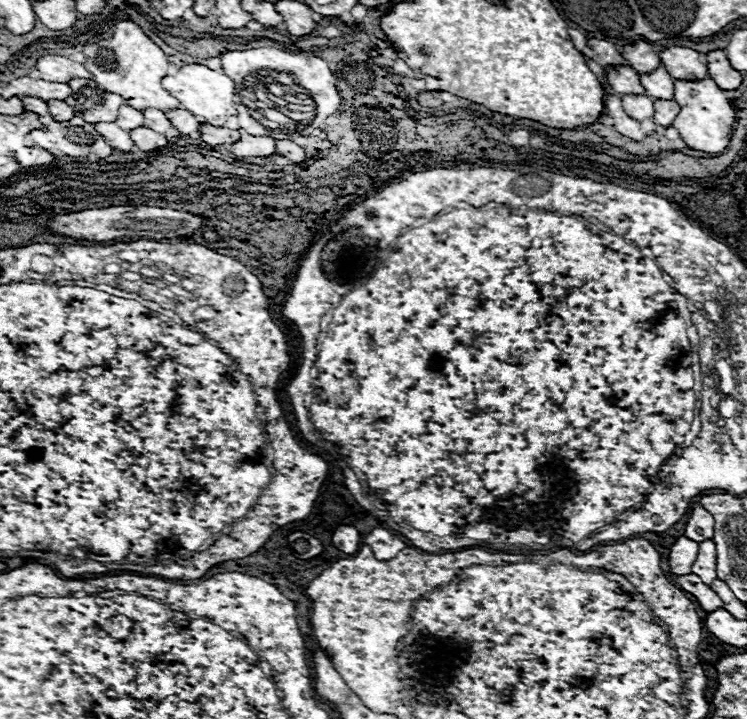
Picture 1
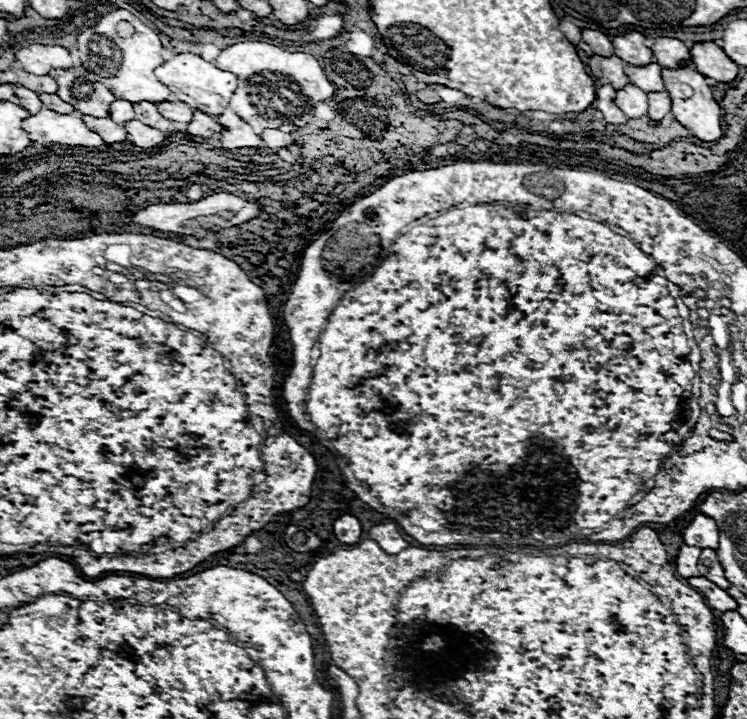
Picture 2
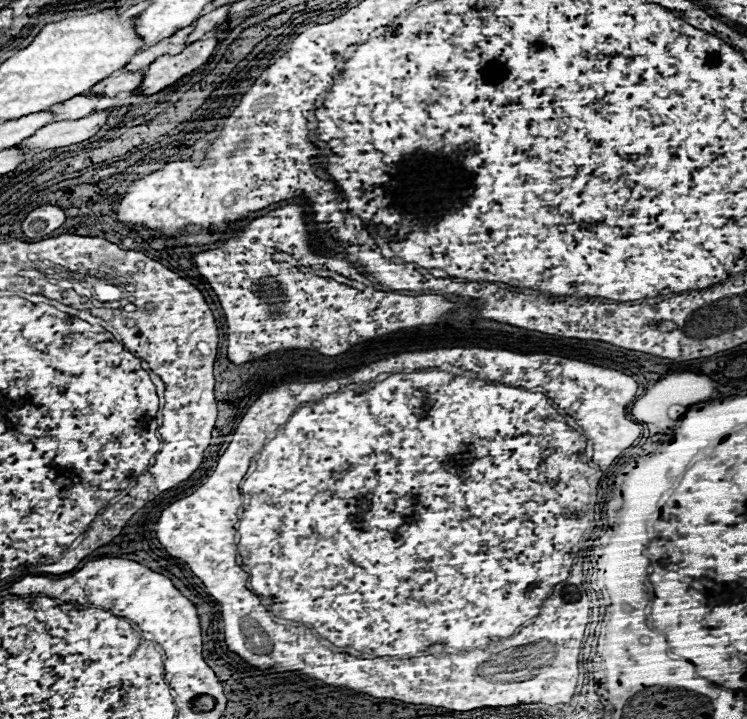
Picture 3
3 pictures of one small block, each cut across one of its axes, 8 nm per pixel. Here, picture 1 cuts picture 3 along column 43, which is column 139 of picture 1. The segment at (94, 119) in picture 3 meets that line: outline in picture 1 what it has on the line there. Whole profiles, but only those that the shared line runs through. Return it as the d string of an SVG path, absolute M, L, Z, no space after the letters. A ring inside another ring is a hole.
M146 126L132 130L132 132L130 132L130 136L132 136L132 140L134 140L136 148L138 148L138 150L142 150L142 152L156 150L156 148L162 148L162 146L166 146L166 144L168 144L166 136L162 136L162 134L158 134L158 132L154 132L154 130L146 128Z

